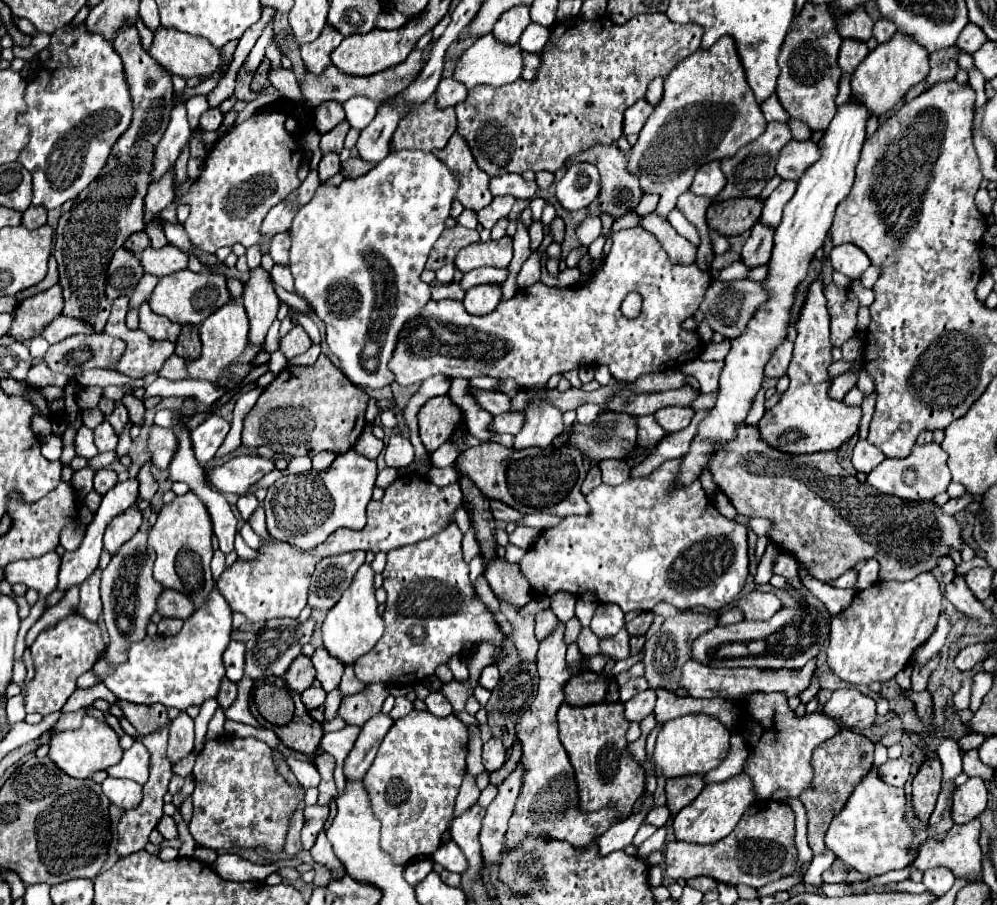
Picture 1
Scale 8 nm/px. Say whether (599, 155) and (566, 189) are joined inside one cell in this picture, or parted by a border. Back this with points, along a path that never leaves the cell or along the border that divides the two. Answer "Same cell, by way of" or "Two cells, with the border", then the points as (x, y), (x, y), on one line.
Two cells, with the border (568, 165), (580, 161), (587, 161), (596, 165), (601, 177), (601, 191), (597, 199)

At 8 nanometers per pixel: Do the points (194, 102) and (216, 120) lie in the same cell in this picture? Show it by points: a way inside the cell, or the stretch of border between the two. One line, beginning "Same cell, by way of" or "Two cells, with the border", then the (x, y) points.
Two cells, with the border (199, 128), (200, 117), (206, 111), (208, 111), (208, 109), (211, 108)

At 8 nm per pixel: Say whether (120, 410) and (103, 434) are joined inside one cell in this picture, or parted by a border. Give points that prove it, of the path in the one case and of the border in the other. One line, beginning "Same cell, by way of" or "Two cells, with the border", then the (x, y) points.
Two cells, with the border (107, 418), (107, 420), (110, 422), (110, 425), (112, 425), (112, 427), (116, 430), (116, 433), (119, 434)

